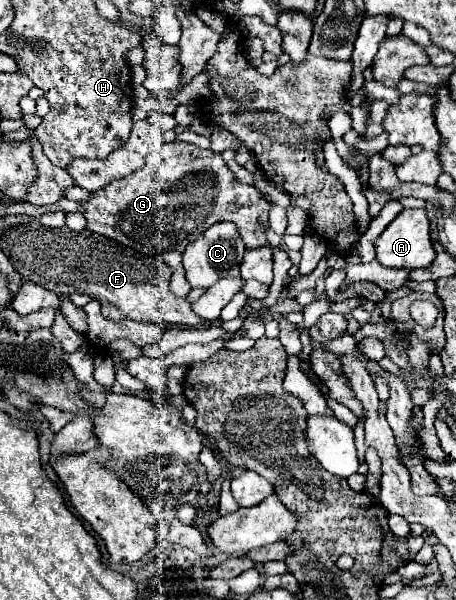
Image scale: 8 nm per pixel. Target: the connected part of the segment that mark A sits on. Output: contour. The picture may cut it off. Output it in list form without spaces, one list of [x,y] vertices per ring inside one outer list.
[[[405,208],[375,240],[377,260],[389,268],[425,268],[429,266],[437,252],[433,248],[431,232],[429,232],[429,218],[425,208]]]

